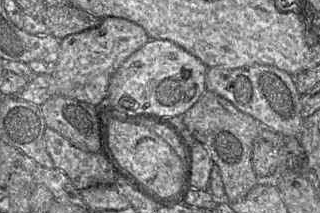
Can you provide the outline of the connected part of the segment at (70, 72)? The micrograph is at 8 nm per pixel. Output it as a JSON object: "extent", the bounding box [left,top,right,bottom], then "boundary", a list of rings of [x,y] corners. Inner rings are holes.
{"extent":[51,17,149,106],"boundary":[[[118,17],[104,18],[97,27],[66,36],[60,40],[56,63],[51,65],[51,73],[57,83],[58,95],[83,101],[93,106],[101,106],[103,101],[107,99],[108,85],[112,75],[131,54],[149,40],[148,34],[140,25]]]}

